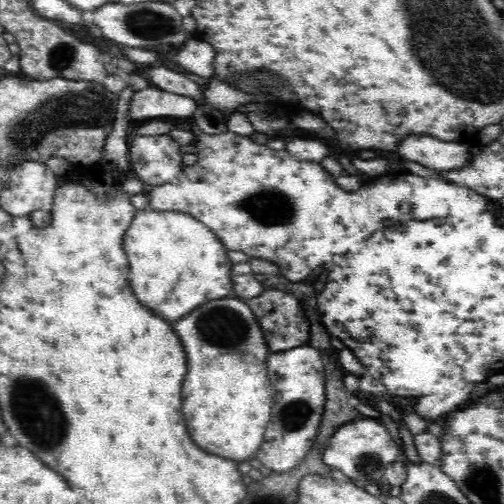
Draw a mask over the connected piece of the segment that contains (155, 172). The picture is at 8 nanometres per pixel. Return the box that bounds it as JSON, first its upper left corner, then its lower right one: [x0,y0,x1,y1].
[130,134,184,186]

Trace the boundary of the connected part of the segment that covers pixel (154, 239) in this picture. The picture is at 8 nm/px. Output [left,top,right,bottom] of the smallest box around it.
[123,210,233,320]

